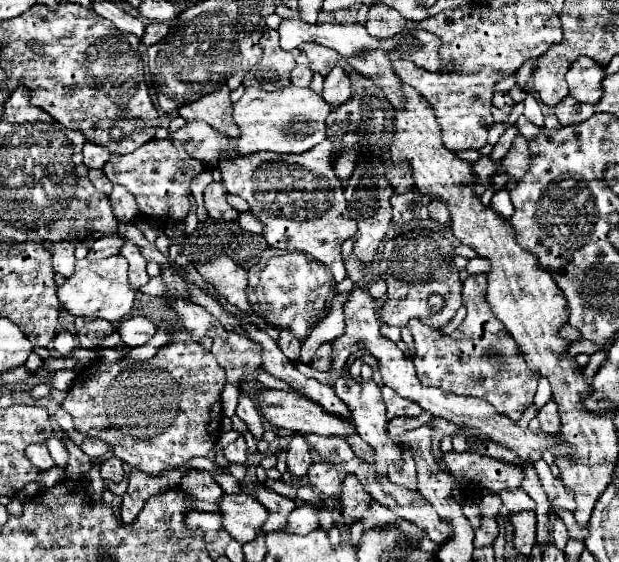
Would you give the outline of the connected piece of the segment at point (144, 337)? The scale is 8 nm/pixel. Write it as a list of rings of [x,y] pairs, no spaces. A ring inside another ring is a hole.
[[[138,315],[138,317],[124,319],[118,327],[118,333],[120,333],[124,345],[140,347],[140,345],[146,345],[148,339],[156,333],[156,327],[154,327],[152,319]]]

